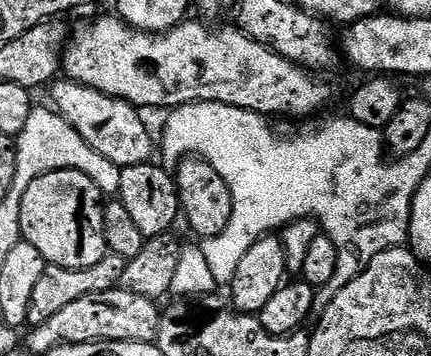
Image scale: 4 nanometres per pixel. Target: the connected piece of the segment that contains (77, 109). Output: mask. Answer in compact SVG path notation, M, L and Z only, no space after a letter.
M59 79L50 86L54 108L75 129L82 130L87 125L83 138L93 151L105 155L114 165L145 165L152 160L151 137L147 125L139 118L140 110L128 101L118 101L116 97L105 95L96 89L78 85L75 81Z

